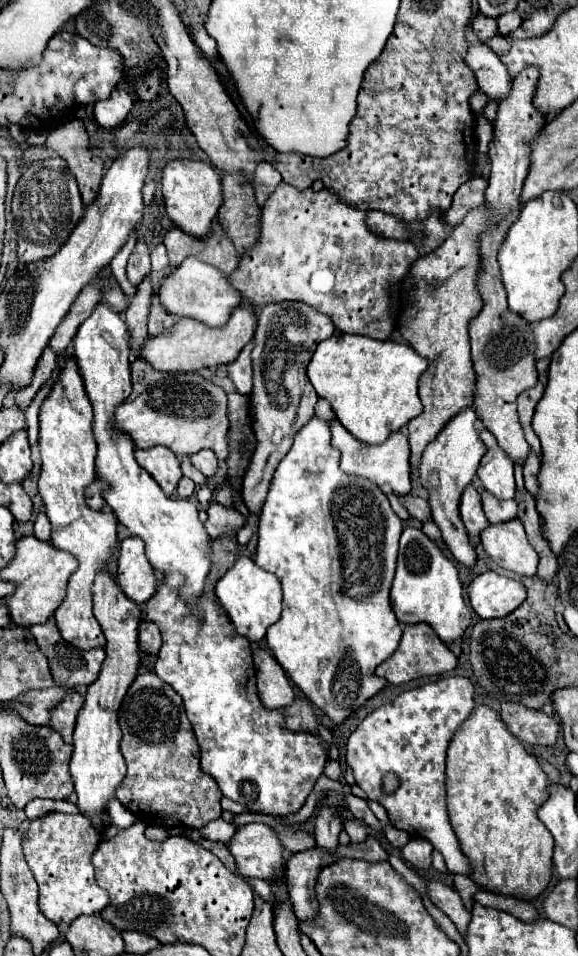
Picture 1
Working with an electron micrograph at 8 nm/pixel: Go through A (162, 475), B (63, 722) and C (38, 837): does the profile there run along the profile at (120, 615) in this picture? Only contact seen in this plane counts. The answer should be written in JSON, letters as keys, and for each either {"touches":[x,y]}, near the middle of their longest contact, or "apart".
{"A":"apart","B":{"touches":[77,716]},"C":{"touches":[90,821]}}

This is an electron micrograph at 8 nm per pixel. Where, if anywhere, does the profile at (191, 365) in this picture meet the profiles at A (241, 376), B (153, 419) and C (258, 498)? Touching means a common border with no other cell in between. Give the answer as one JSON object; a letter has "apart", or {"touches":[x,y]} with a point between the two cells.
{"A":{"touches":[240,352]},"B":{"touches":[185,372]},"C":{"touches":[255,327]}}

